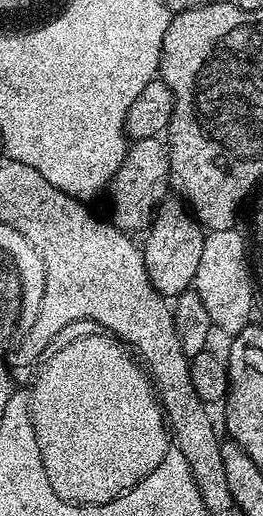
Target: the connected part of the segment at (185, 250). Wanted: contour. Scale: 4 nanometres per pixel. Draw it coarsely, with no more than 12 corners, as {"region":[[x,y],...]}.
{"region":[[181,198],[162,200],[141,244],[161,295],[193,288],[206,236]]}

